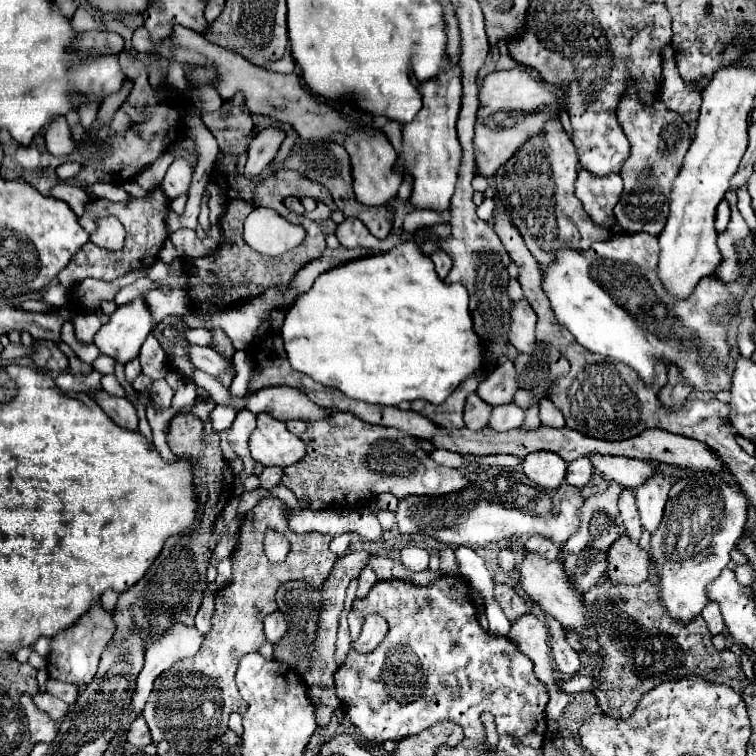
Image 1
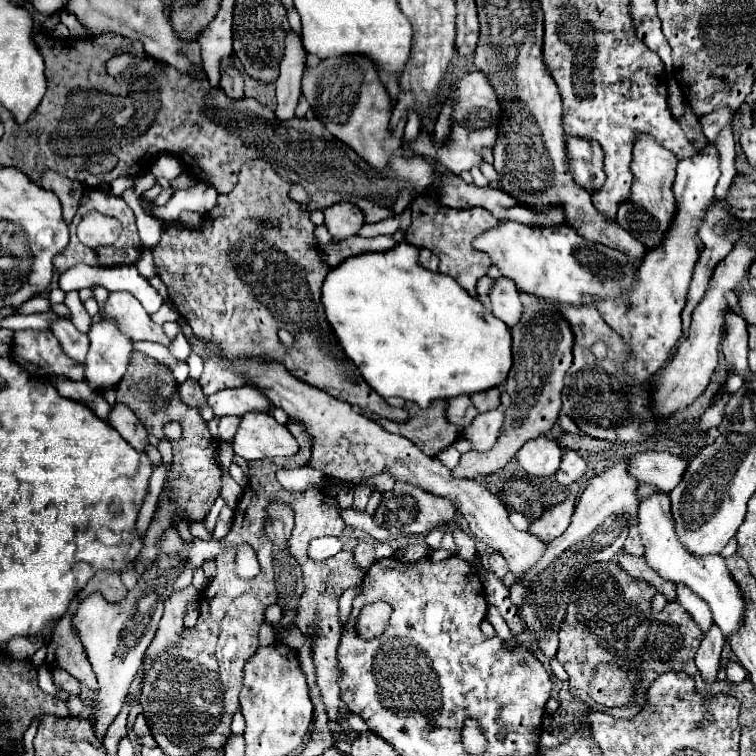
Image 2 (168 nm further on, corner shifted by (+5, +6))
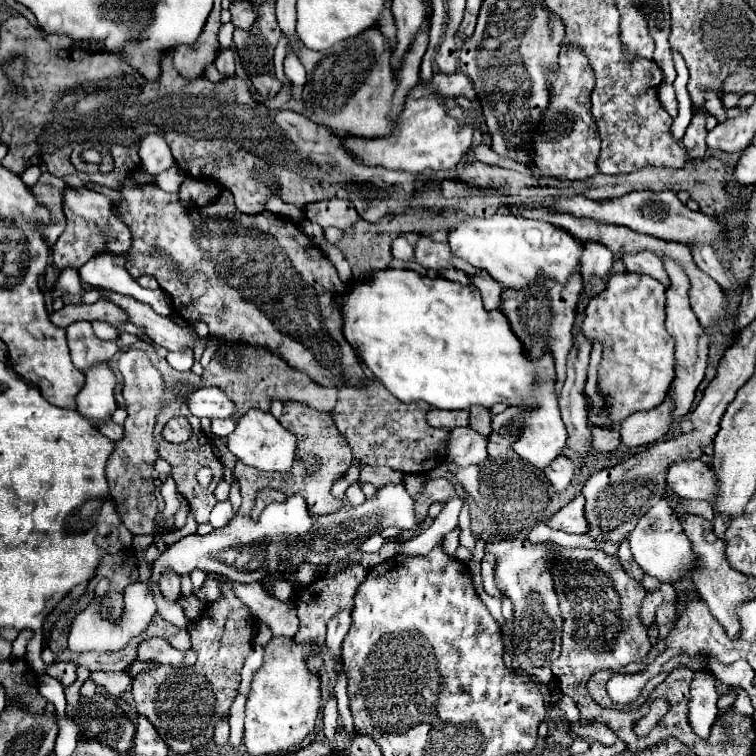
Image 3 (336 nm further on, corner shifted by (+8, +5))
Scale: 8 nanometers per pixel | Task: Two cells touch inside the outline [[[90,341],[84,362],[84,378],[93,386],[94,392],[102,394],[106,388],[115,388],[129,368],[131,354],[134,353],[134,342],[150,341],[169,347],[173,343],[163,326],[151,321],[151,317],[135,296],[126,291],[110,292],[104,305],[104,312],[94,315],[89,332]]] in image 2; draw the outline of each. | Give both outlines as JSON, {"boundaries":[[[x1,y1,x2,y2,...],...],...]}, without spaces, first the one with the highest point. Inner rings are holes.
{"boundaries":[[[126,291,110,292,104,305,104,312,94,315,93,321,112,318,117,320,118,328,134,342,150,341,169,347,173,343,163,326,151,321,151,317,135,296]],[[112,318,92,322,89,332,86,333,90,341,86,360,84,362,84,378,93,386,94,392,102,394,106,388,115,388,129,368,131,354,134,353,134,339,126,336,118,328,117,320]]]}

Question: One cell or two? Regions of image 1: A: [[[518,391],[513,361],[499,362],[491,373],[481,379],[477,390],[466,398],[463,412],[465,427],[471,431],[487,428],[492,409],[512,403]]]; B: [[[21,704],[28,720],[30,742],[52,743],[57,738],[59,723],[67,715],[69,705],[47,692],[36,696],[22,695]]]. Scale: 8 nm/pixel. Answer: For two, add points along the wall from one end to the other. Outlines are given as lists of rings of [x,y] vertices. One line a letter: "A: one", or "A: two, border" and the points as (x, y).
A: two, border (475, 391), (483, 401), (492, 408)
B: two, border (33, 697), (32, 700), (36, 705), (58, 724)

